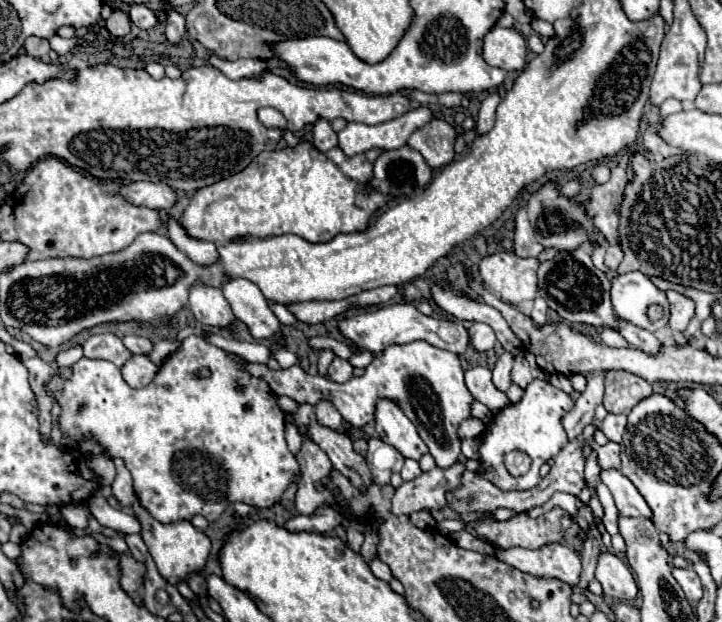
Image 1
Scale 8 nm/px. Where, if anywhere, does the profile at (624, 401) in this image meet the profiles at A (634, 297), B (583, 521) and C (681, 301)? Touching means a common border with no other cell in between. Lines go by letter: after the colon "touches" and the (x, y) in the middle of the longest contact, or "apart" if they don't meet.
A: apart
B: apart
C: apart

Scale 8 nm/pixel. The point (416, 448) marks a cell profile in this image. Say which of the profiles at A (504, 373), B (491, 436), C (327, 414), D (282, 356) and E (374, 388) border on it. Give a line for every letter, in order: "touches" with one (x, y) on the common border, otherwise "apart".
A: apart
B: apart
C: apart
D: apart
E: touches (405, 415)

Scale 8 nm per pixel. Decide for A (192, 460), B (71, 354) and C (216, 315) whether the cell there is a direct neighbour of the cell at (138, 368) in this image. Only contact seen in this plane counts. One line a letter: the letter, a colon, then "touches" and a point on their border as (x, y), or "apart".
A: touches (137, 387)
B: apart
C: apart

